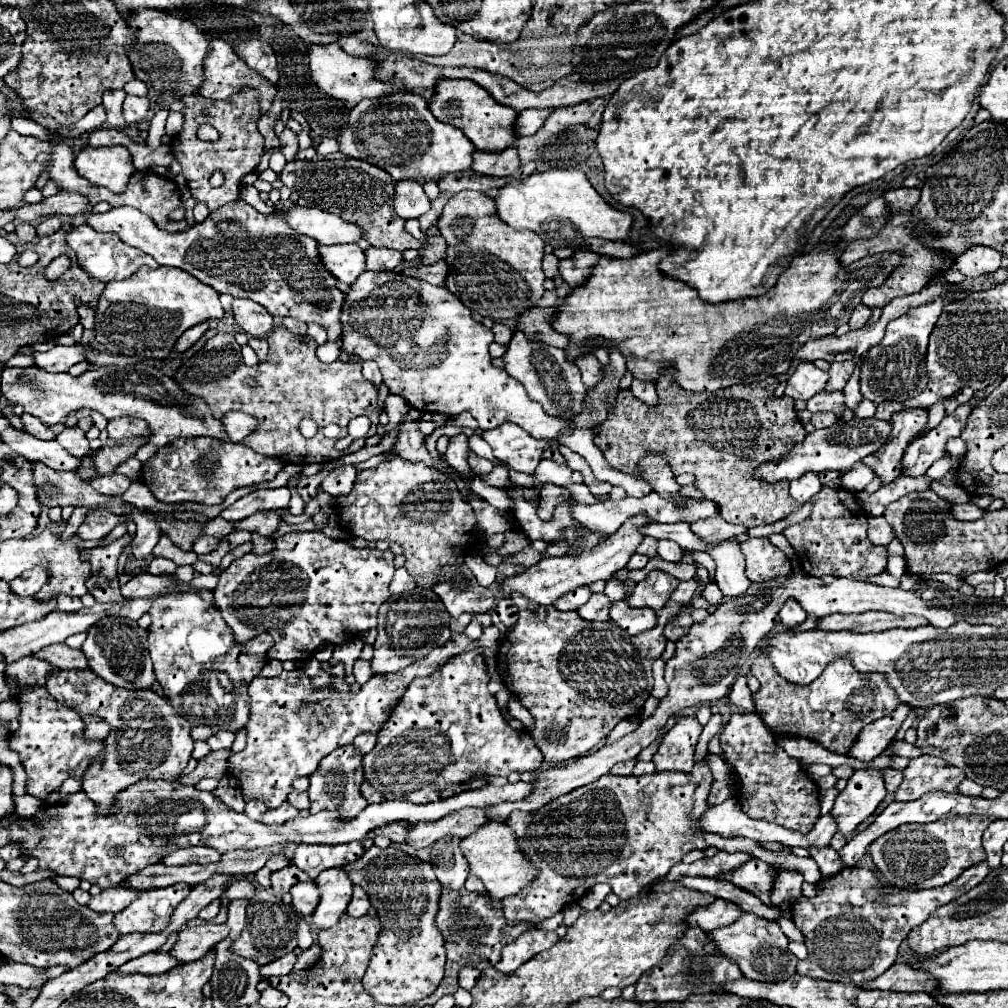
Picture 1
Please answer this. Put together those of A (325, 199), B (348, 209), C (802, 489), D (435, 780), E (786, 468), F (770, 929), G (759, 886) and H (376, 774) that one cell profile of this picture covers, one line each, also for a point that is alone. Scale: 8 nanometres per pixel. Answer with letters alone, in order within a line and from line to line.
A B
C
D H
E
F
G

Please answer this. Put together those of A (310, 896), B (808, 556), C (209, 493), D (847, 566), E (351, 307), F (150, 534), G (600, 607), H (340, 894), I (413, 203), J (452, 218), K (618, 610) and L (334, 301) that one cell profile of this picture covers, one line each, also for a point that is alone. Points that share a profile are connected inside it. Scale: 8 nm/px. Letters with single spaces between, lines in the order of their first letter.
A
B D
C
E
F
G
H
I
J
K
L

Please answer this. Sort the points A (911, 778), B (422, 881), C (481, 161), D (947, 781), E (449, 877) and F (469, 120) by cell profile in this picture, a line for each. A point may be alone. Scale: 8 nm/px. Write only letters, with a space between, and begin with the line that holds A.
A D
B
C
E
F

